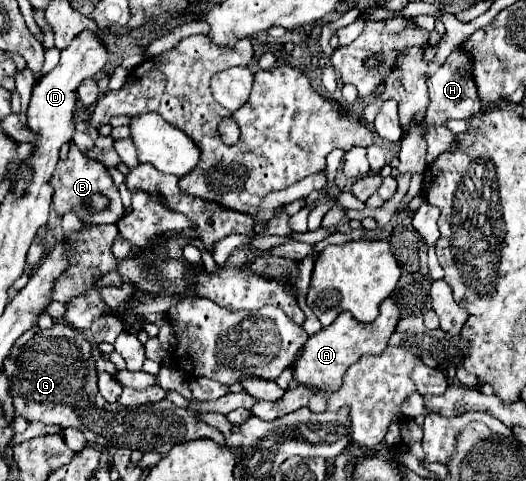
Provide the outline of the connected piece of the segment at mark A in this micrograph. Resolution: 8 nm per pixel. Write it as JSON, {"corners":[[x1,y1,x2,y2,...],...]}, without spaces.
{"corners":[[392,299,382,301,380,315,368,325,358,325,350,313,340,313,330,327,324,327,320,333,312,335,306,341,298,361,294,363,294,379,306,385,314,385,328,393,338,391,342,385,342,377,350,365,354,365,366,353,380,355,386,349,386,343,392,331,396,329,398,319,400,319,400,309]]}

